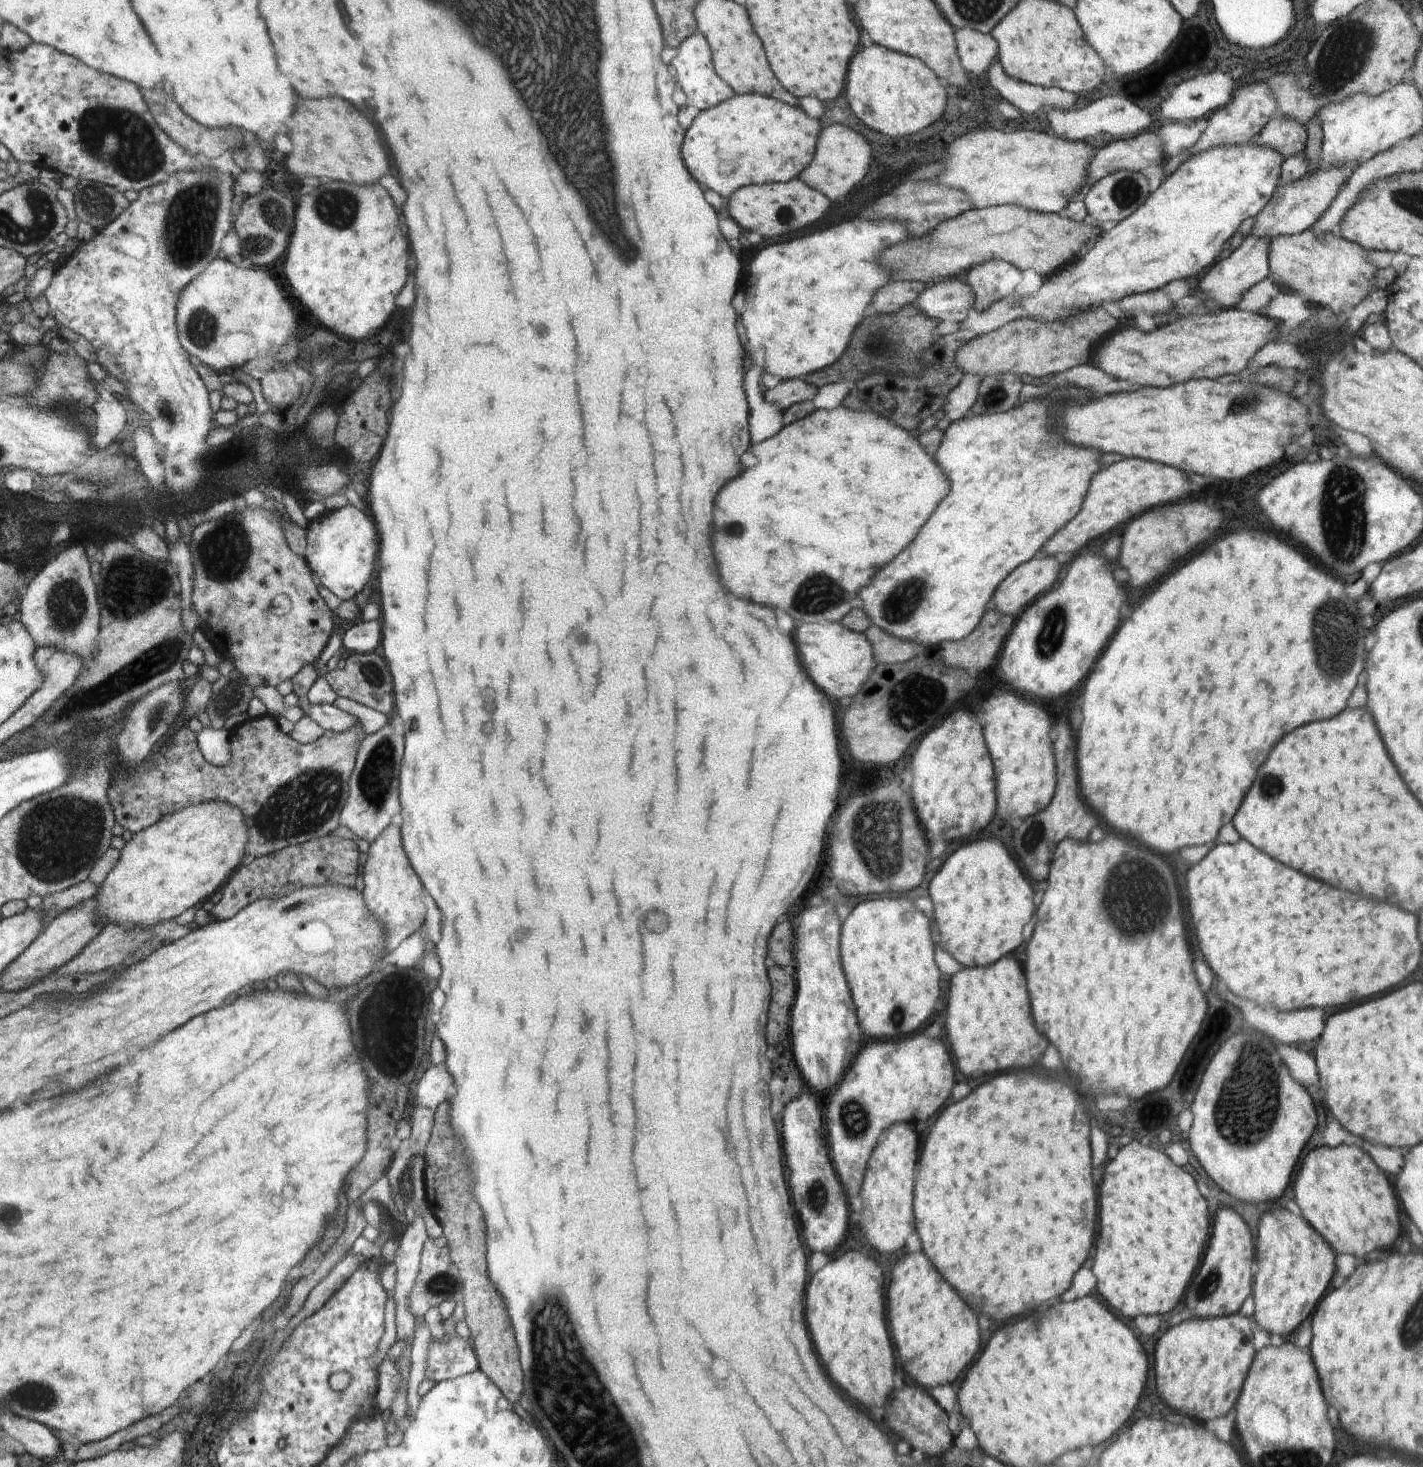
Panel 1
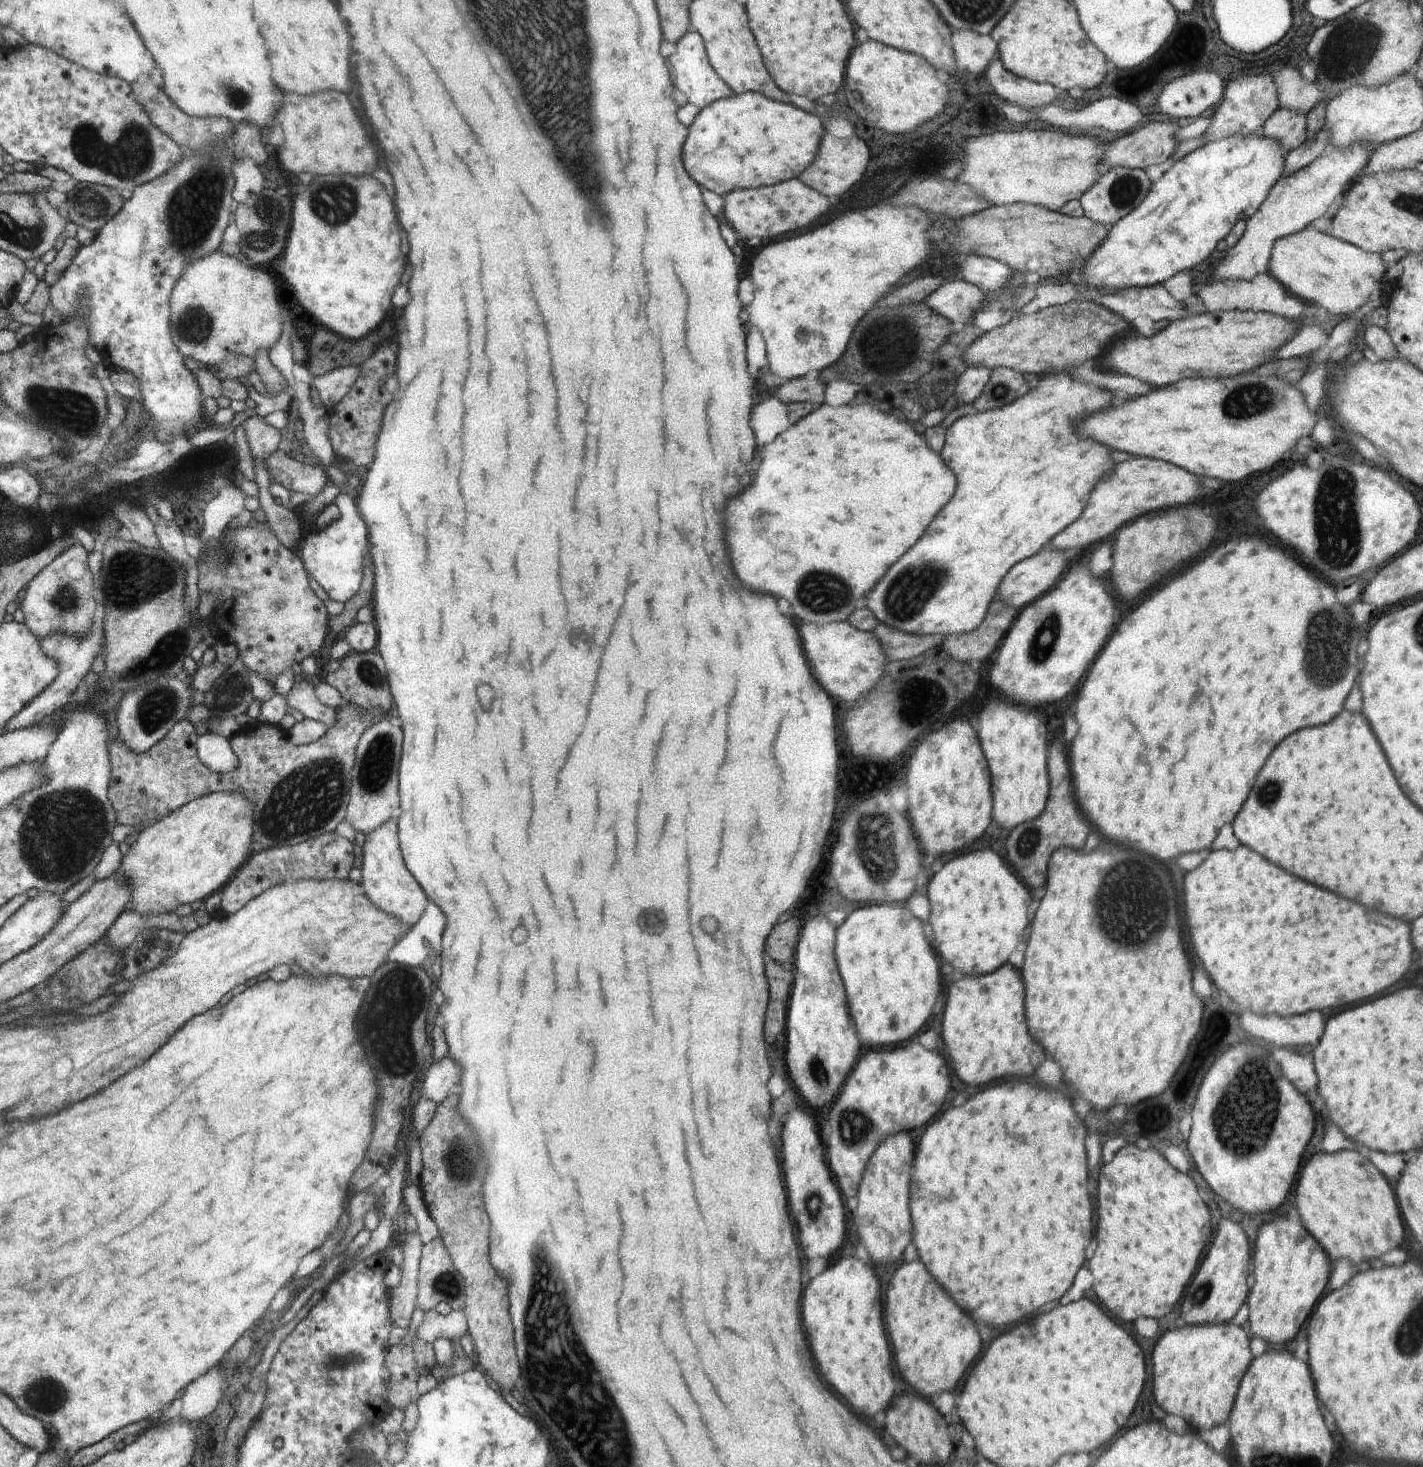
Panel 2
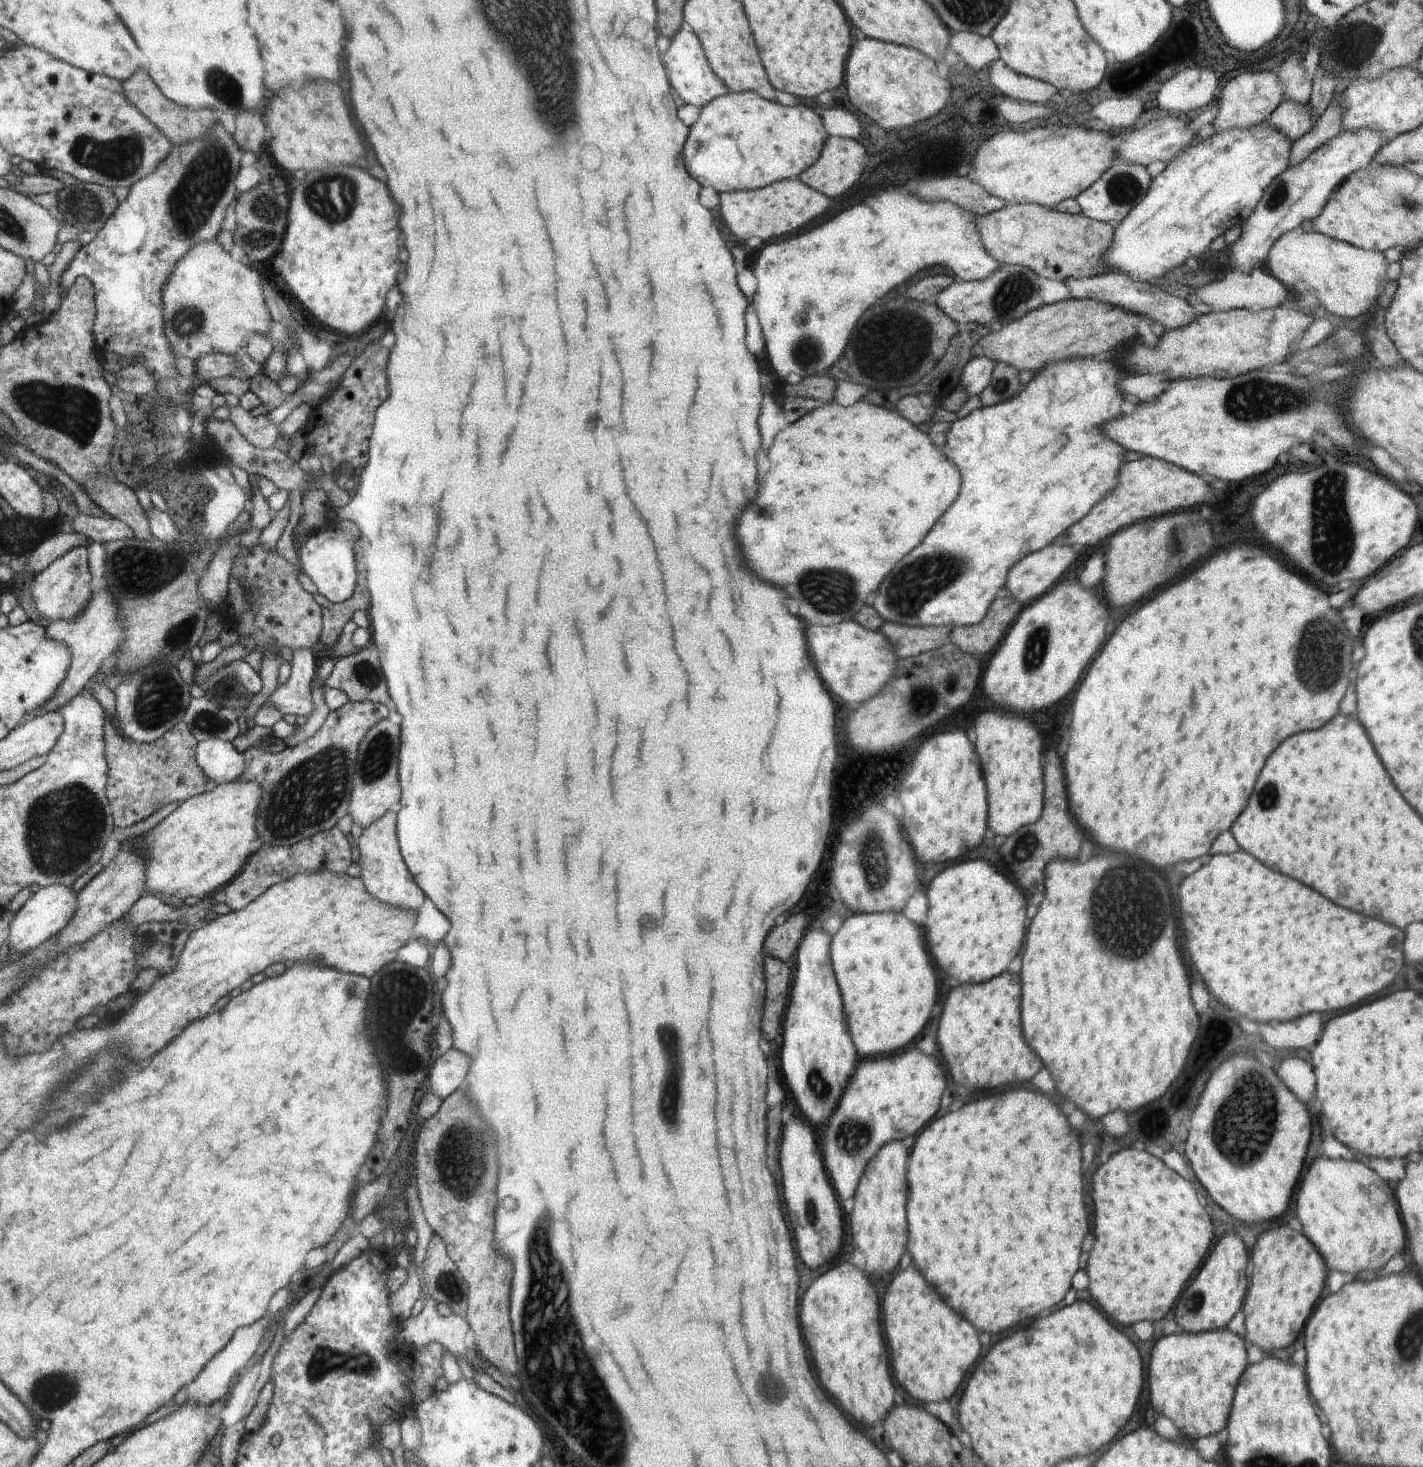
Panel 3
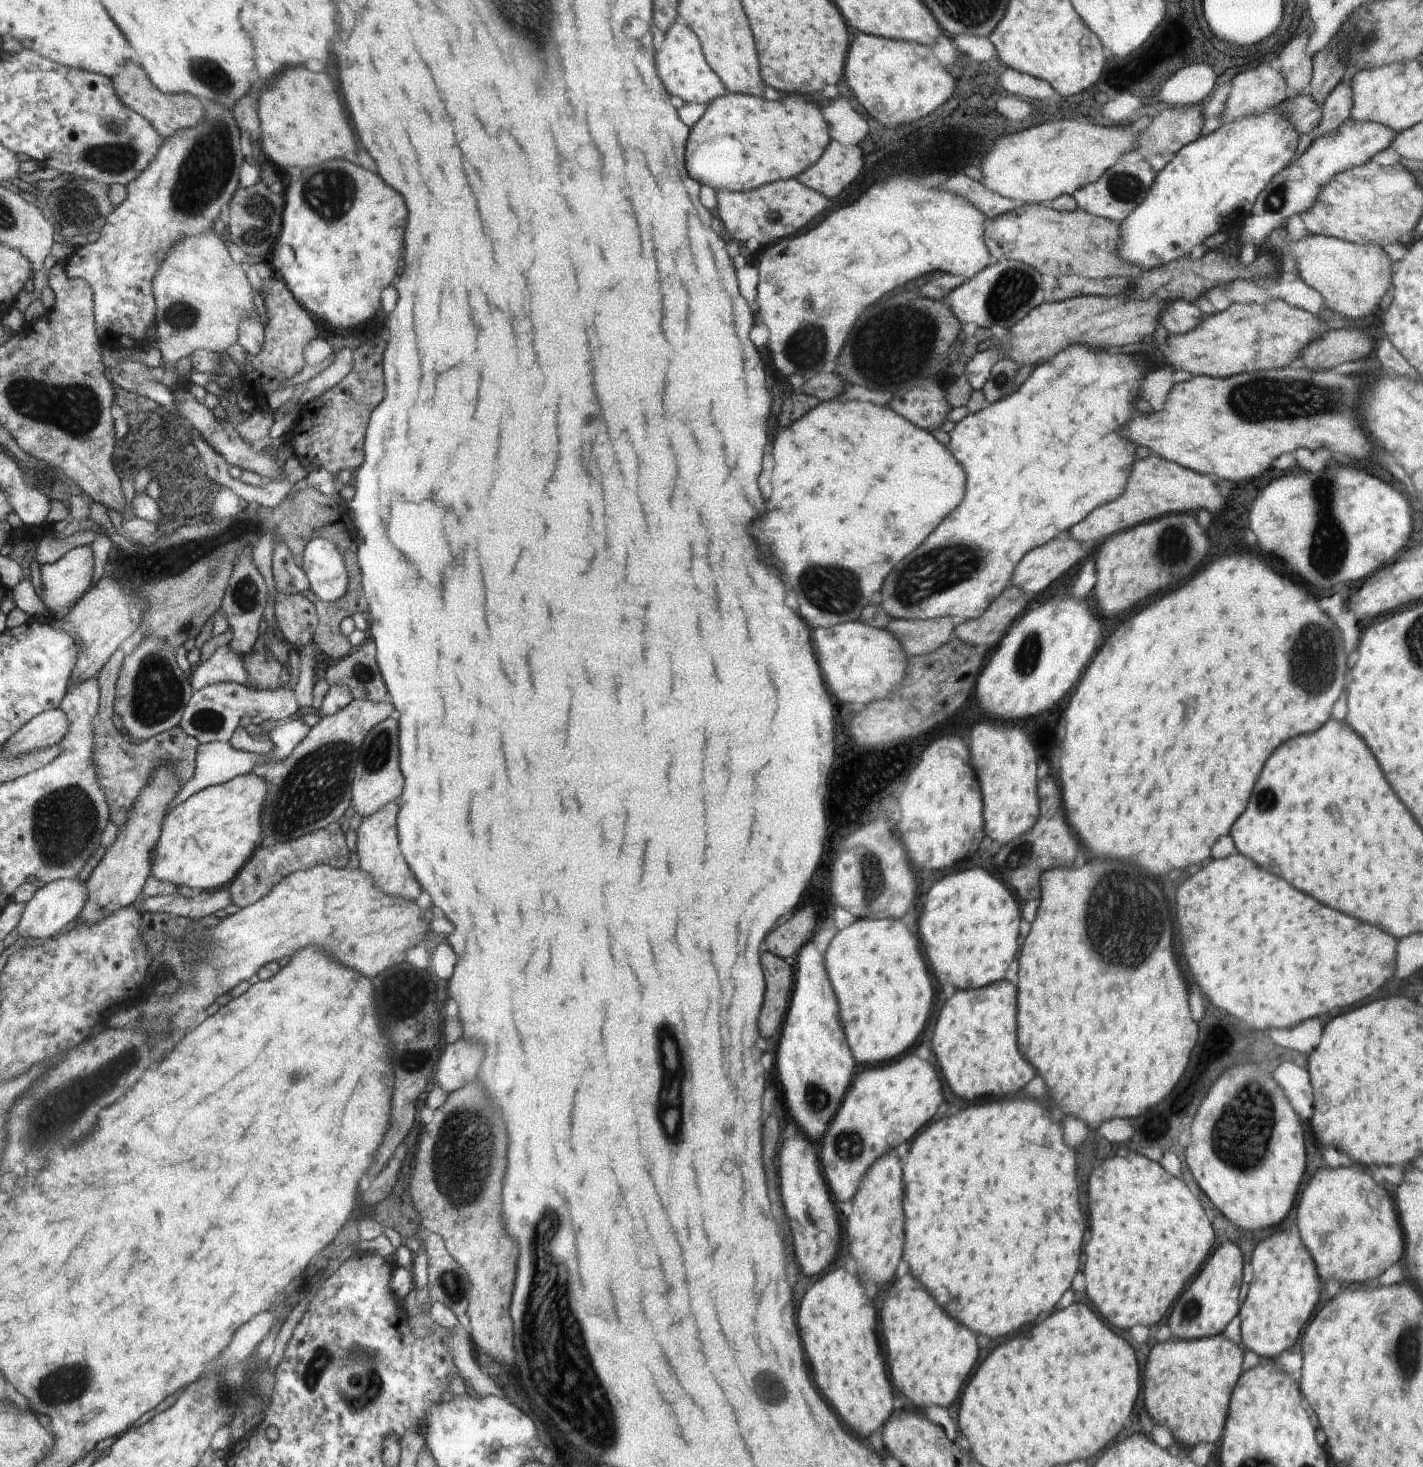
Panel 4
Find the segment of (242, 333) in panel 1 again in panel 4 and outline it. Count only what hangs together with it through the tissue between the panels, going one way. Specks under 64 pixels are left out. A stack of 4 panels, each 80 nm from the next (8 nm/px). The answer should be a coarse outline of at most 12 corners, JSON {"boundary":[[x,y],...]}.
{"boundary":[[214,230],[170,250],[154,280],[166,364],[226,354],[256,312]]}

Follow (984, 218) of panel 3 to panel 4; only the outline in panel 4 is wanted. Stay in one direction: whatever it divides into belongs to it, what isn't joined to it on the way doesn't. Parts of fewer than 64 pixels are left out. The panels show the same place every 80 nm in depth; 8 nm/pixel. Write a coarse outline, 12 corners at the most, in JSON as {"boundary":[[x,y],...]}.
{"boundary":[[1023,203],[986,219],[993,262],[1058,280],[1142,271],[1119,223]]}

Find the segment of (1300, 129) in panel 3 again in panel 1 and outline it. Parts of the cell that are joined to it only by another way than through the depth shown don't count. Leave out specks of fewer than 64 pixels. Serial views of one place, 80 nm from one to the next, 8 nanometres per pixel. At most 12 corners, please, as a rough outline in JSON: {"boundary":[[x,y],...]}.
{"boundary":[[1284,115],[1271,118],[1255,145],[1284,158],[1303,152],[1305,125]]}

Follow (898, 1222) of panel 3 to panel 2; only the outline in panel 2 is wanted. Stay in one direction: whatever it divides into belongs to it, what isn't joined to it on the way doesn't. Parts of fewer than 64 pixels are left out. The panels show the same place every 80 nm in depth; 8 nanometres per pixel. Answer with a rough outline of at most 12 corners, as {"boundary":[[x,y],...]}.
{"boundary":[[908,1133],[884,1138],[867,1162],[853,1212],[875,1268],[913,1237]]}

